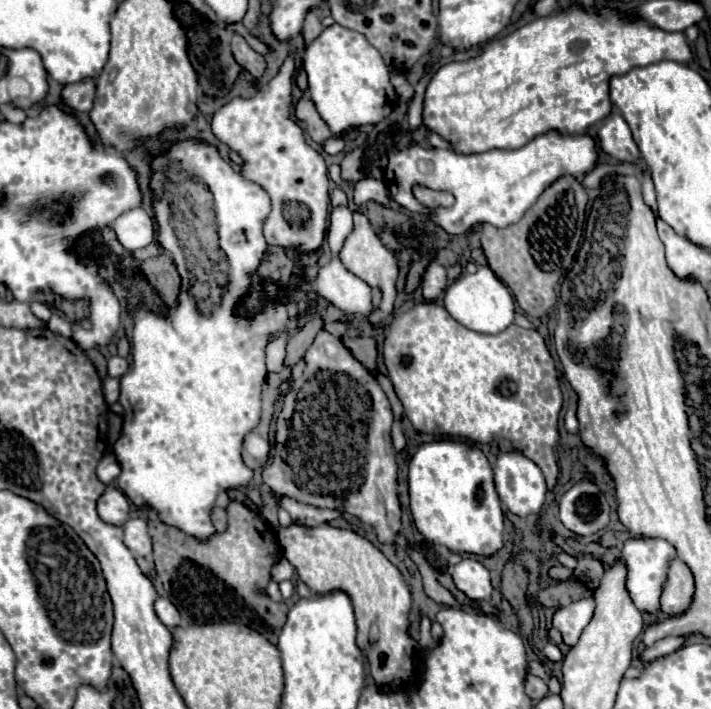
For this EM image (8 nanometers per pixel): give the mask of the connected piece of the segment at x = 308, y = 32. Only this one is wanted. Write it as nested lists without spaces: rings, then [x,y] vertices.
[[[310,12],[306,16],[306,24],[304,24],[304,46],[308,46],[322,30],[324,30],[324,26],[322,26],[320,18],[314,12]]]

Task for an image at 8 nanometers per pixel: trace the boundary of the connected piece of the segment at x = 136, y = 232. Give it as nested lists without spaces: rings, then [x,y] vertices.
[[[142,208],[130,210],[124,216],[116,218],[116,222],[114,222],[112,228],[114,228],[120,244],[126,250],[140,250],[140,248],[152,244],[154,238],[156,238],[154,220]]]

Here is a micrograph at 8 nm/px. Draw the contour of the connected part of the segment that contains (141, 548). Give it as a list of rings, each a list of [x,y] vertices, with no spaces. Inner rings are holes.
[[[130,518],[124,524],[124,544],[134,556],[150,556],[152,542],[148,536],[148,524],[144,518]]]

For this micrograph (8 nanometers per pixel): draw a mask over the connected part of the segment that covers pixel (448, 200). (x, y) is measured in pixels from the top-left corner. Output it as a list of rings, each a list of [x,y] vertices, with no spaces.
[[[416,184],[414,188],[412,188],[412,192],[414,192],[414,198],[424,206],[424,208],[430,208],[430,210],[434,210],[434,208],[448,208],[448,206],[452,206],[454,204],[454,196],[450,194],[450,192],[438,192],[438,190],[432,190],[432,188],[428,188],[428,186],[422,186],[422,184]]]

